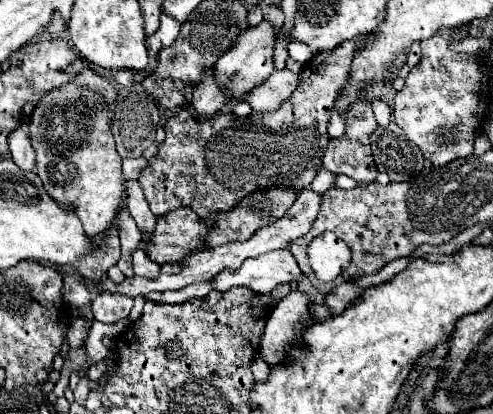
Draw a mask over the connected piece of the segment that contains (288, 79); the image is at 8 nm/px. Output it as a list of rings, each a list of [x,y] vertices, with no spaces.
[[[288,68],[284,70],[274,70],[258,88],[250,90],[246,100],[250,102],[252,110],[260,112],[272,112],[276,110],[284,100],[290,98],[290,94],[298,88],[298,74],[290,72]]]

